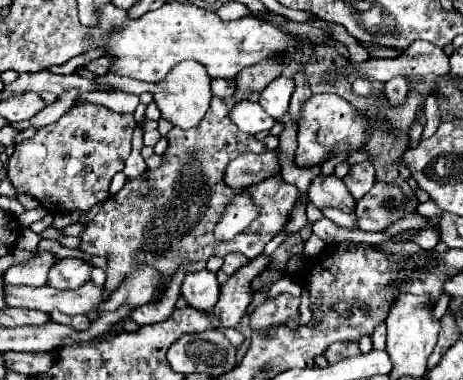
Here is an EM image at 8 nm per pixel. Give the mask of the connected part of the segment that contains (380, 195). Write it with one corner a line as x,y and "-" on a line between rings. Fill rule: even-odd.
375,182
375,186
355,204
355,216
359,230
379,232
389,224
403,218
405,194
391,184

